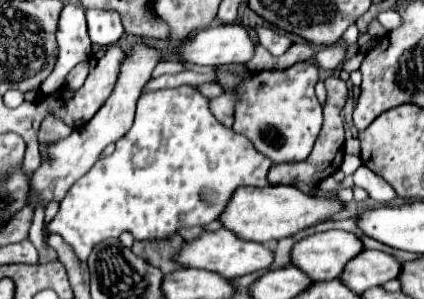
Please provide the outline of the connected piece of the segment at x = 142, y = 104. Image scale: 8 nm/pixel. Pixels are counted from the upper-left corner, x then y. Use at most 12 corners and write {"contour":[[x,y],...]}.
{"contour":[[195,86],[141,94],[61,200],[81,262],[207,226],[273,162]]}

